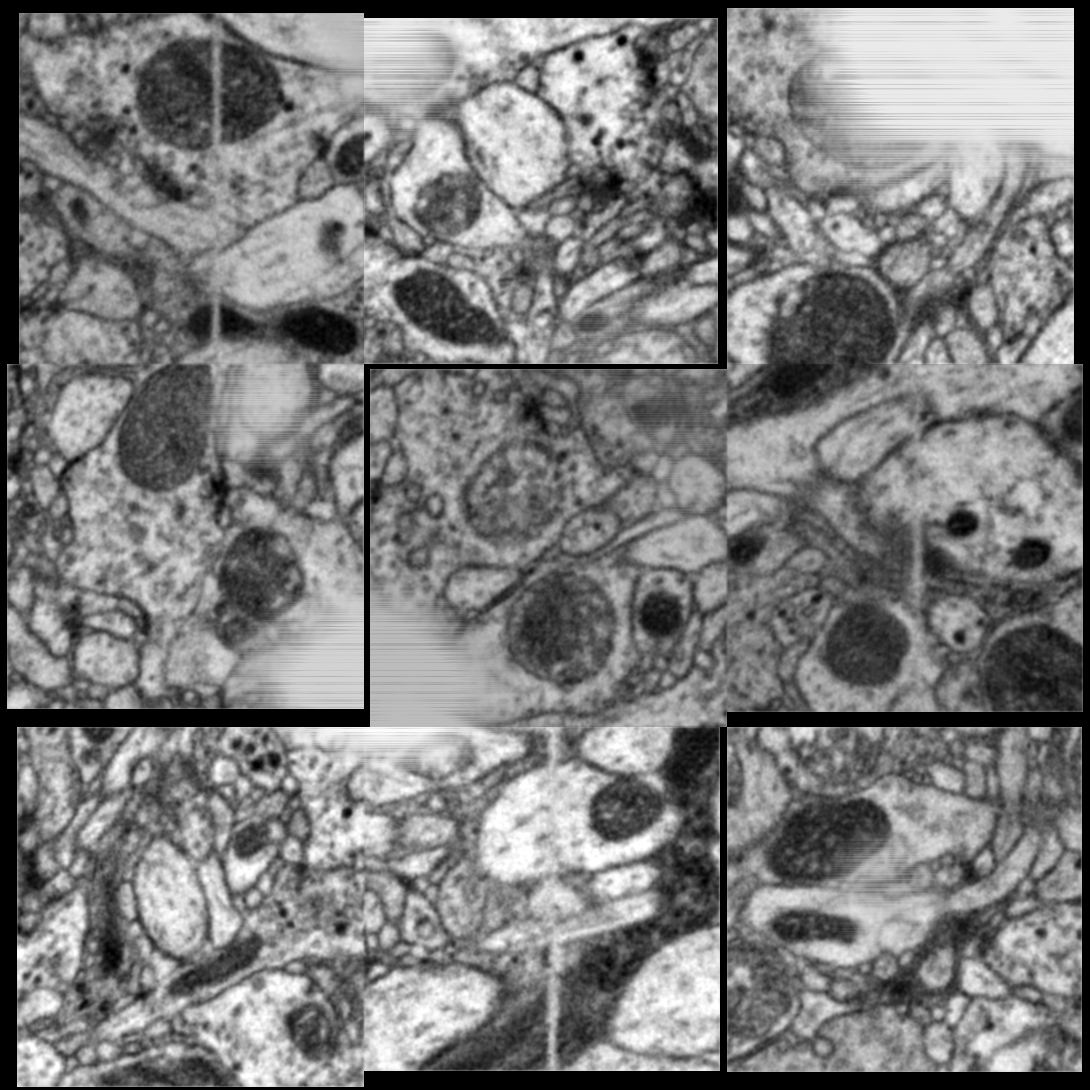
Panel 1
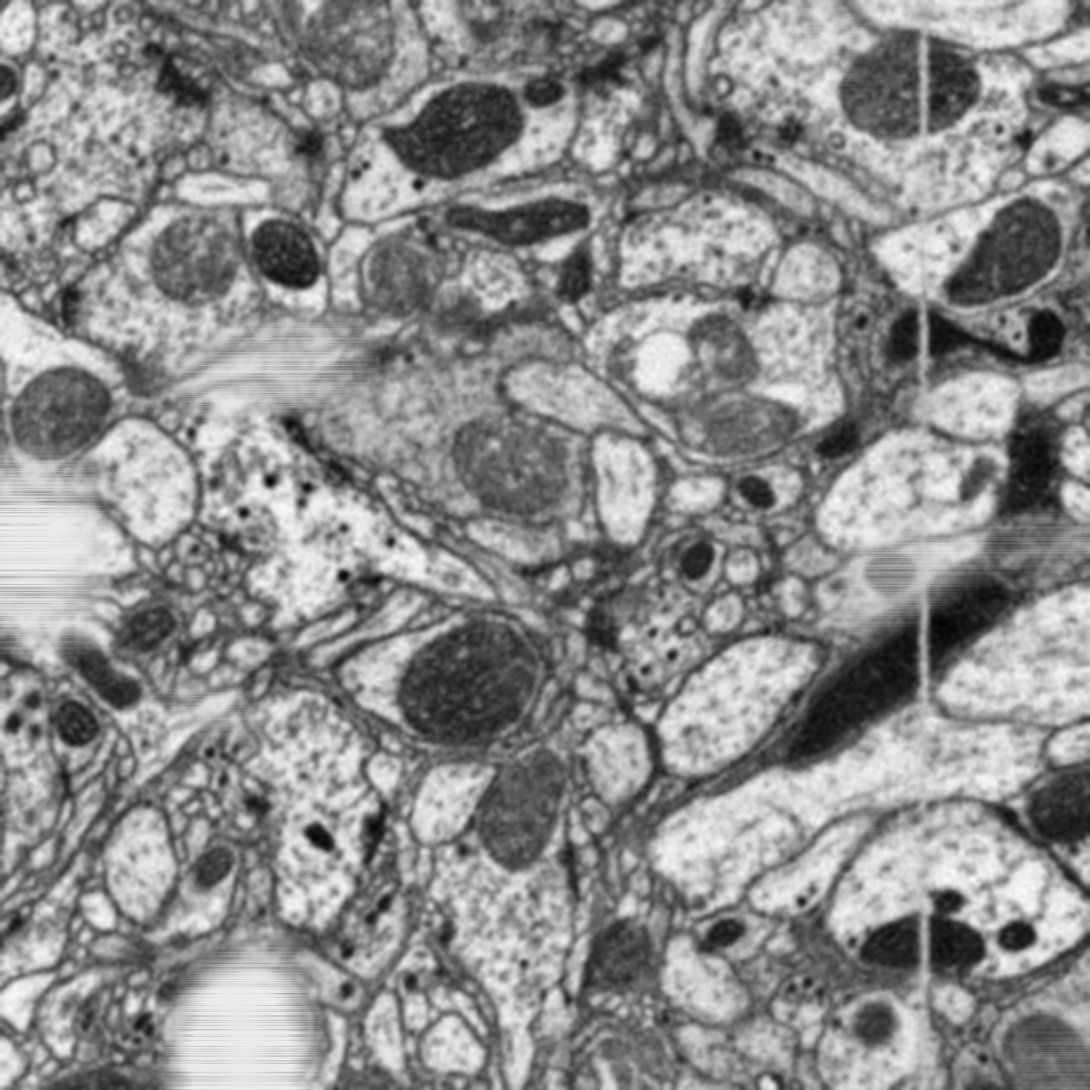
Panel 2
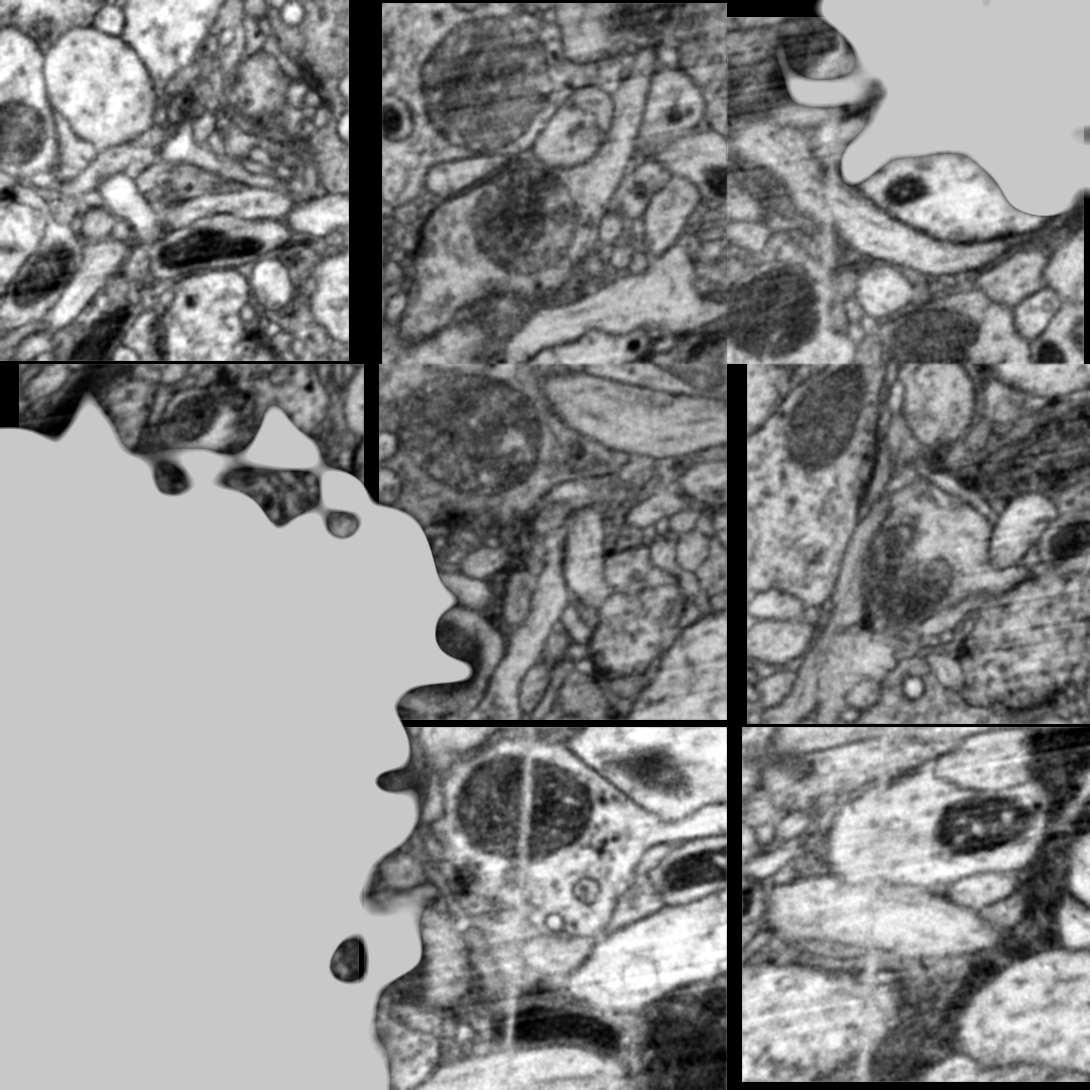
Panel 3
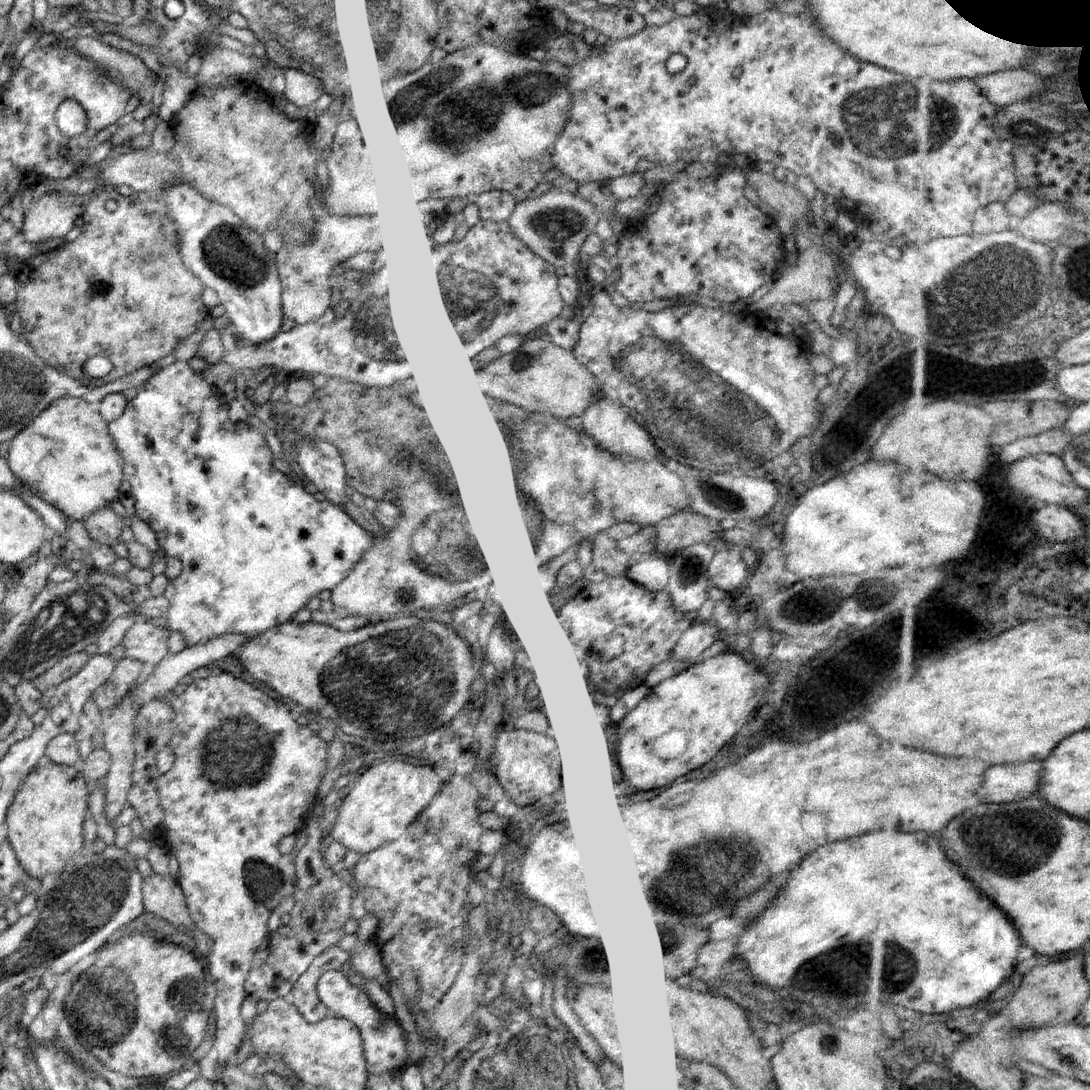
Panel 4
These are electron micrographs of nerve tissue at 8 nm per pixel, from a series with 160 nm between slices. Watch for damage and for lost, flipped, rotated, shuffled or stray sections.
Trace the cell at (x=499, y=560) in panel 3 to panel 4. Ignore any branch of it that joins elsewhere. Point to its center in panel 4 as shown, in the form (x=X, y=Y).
(x=254, y=545)

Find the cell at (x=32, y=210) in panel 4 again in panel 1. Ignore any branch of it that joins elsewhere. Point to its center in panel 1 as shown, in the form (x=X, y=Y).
(x=474, y=588)

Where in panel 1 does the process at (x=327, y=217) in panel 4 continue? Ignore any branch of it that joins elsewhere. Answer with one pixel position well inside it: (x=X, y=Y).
(x=713, y=624)

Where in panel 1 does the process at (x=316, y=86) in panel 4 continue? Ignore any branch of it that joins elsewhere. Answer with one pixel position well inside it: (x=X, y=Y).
(x=699, y=486)

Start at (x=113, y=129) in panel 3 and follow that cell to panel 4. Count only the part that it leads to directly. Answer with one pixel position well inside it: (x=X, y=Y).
(x=65, y=455)

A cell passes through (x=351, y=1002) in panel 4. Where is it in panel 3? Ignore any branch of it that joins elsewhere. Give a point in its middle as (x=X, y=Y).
(x=771, y=605)

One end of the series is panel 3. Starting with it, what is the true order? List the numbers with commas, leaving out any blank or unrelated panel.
3, 1, 2, 4

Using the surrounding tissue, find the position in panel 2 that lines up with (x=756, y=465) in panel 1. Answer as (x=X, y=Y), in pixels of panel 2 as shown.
(x=763, y=843)

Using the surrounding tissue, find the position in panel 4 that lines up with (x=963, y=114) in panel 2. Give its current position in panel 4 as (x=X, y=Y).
(x=960, y=143)

